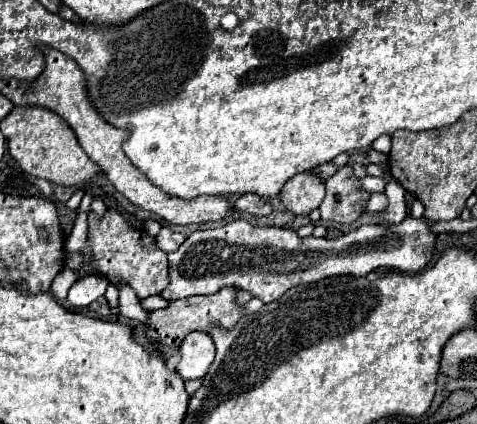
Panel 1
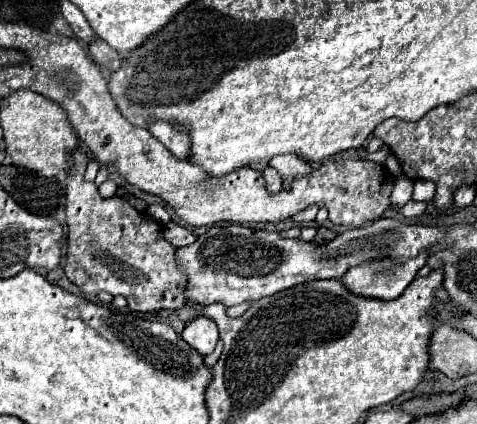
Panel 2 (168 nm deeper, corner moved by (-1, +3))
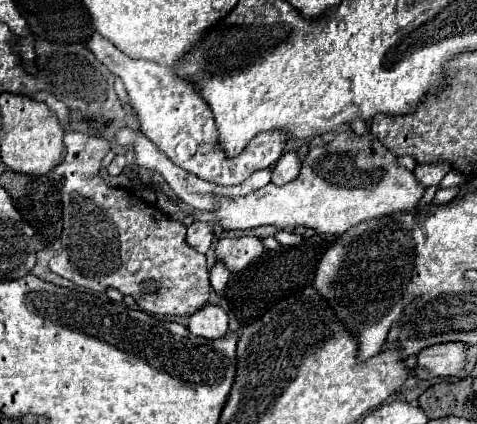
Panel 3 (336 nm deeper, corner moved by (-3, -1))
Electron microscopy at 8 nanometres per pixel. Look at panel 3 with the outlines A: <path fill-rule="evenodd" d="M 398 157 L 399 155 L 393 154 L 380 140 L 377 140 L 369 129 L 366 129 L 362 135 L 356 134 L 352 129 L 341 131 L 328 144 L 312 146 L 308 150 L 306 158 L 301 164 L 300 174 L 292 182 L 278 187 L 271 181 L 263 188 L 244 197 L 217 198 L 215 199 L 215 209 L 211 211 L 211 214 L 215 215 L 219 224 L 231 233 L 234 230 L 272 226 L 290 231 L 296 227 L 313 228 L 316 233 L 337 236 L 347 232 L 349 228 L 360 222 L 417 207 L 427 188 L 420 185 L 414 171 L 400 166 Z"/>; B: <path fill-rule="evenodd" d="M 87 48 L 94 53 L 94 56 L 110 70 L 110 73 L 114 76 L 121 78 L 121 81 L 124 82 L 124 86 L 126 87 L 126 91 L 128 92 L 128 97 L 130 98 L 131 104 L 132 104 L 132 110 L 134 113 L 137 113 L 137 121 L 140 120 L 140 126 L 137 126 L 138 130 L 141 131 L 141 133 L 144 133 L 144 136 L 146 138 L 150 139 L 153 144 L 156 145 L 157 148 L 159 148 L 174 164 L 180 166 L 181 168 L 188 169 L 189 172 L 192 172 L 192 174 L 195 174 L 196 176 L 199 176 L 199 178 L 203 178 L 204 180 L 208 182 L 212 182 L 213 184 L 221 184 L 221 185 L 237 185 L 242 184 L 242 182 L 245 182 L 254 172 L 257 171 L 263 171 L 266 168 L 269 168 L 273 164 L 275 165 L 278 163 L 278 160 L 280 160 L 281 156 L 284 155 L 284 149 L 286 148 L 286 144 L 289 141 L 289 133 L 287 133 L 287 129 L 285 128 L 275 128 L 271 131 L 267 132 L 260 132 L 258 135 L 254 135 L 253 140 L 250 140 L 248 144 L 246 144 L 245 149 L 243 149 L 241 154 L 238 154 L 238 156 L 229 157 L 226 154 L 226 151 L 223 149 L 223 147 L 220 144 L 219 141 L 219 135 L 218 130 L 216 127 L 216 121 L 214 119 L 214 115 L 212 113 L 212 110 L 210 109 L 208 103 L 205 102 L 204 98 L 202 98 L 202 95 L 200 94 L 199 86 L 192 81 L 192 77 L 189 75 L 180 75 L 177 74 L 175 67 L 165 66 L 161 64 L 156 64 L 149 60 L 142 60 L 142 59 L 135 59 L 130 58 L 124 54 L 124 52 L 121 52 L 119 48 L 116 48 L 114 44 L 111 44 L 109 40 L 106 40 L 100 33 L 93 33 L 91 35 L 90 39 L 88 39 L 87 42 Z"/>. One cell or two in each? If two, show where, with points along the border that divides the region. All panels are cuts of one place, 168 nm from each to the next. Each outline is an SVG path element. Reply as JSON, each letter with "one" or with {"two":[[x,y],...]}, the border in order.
{"A":"one","B":"one"}

